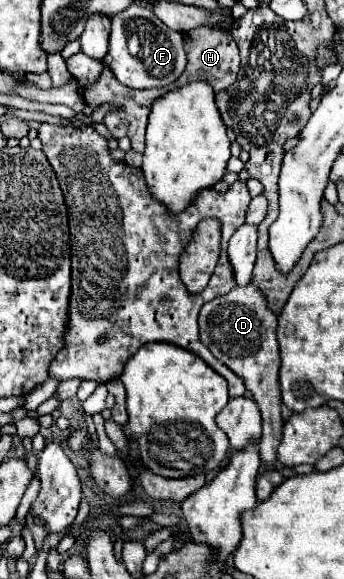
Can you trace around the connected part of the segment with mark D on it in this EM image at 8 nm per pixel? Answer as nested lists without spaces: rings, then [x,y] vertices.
[[[249,282],[247,286],[233,288],[227,296],[213,298],[201,308],[199,314],[201,340],[217,360],[229,366],[237,376],[245,380],[247,390],[253,392],[253,400],[263,416],[261,434],[261,462],[265,468],[273,468],[277,462],[277,446],[281,442],[283,418],[281,418],[281,392],[279,392],[279,344],[277,344],[277,316],[269,310],[261,290]]]

